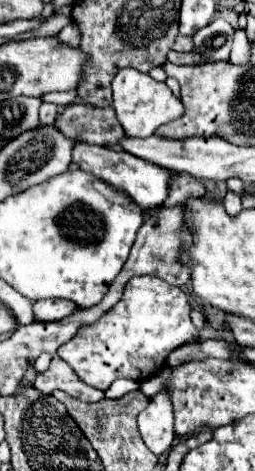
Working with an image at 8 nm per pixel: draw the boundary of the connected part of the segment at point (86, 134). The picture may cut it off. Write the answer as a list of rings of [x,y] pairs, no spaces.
[[[83,103],[67,105],[55,121],[55,127],[59,127],[65,137],[91,145],[119,145],[121,139],[127,137],[111,107],[97,109]]]

